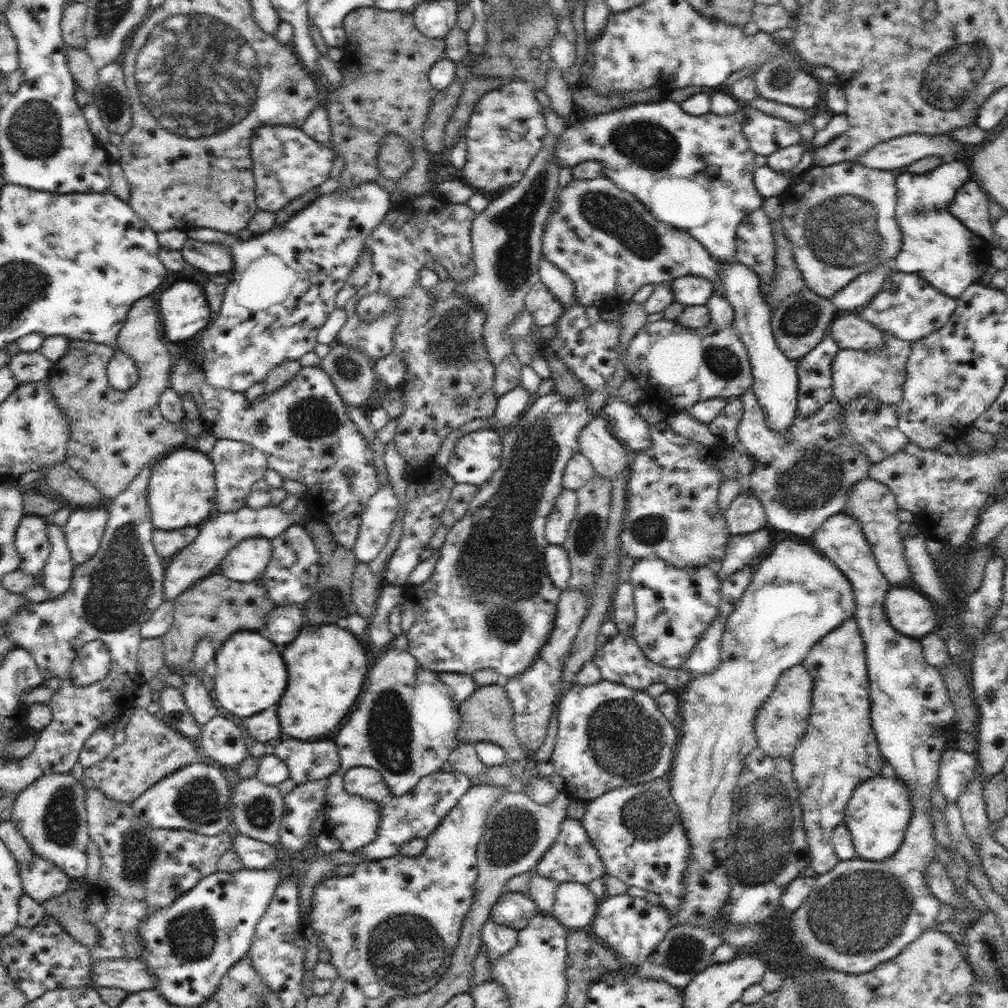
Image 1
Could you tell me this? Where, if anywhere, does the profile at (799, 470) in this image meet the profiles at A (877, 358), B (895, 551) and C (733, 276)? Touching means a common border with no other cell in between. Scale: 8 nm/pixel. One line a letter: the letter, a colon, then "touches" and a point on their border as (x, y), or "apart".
A: touches (837, 402)
B: touches (852, 489)
C: touches (765, 417)

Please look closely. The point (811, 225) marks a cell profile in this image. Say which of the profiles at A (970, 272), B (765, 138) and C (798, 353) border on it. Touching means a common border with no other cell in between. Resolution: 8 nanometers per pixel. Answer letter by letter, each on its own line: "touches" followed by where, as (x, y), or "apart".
A: touches (897, 221)
B: apart
C: touches (817, 293)

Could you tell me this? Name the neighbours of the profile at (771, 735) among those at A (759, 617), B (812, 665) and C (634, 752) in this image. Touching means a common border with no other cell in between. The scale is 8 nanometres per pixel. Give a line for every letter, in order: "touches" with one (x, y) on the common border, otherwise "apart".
A: touches (767, 697)
B: touches (810, 708)
C: apart

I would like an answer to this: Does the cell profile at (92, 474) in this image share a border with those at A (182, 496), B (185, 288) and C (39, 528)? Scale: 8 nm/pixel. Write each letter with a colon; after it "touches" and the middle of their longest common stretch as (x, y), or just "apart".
A: touches (165, 453)
B: touches (161, 326)
C: apart

